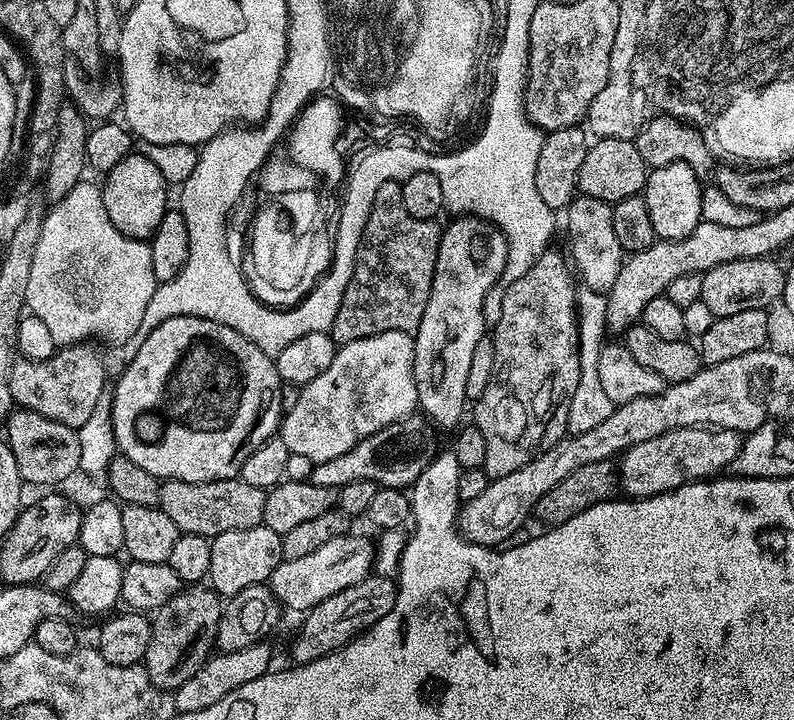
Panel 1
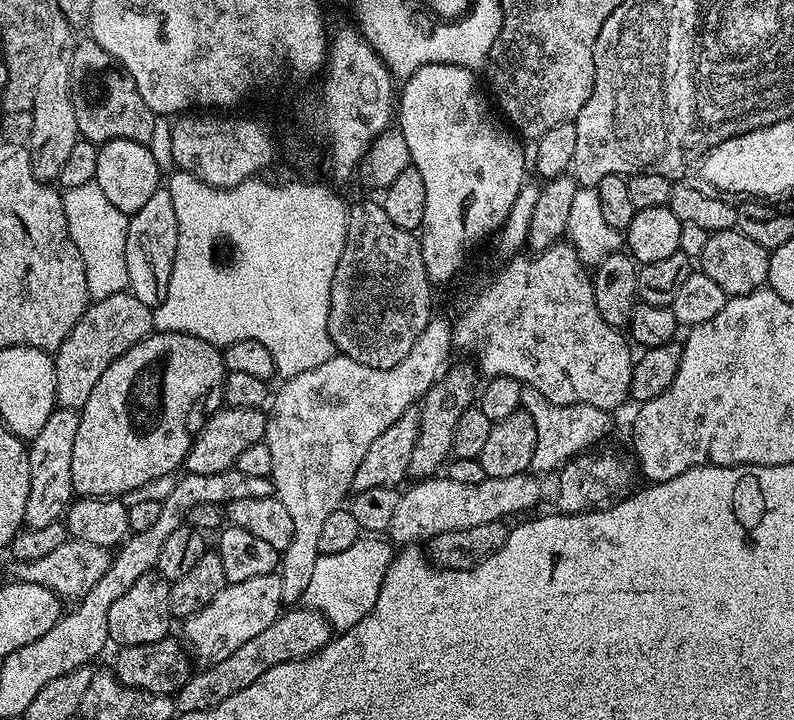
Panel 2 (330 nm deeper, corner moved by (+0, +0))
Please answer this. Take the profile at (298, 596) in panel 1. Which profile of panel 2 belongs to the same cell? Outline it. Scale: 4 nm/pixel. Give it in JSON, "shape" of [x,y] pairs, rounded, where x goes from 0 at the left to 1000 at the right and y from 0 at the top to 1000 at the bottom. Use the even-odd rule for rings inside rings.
{"shape":[[[351,793],[330,797],[330,803],[320,803],[315,808],[290,811],[283,815],[282,824],[254,853],[252,861],[244,867],[244,874],[266,915],[273,917],[285,908],[300,903],[300,897],[310,897],[310,892],[320,892],[335,869],[353,854],[355,836],[355,803]]]}

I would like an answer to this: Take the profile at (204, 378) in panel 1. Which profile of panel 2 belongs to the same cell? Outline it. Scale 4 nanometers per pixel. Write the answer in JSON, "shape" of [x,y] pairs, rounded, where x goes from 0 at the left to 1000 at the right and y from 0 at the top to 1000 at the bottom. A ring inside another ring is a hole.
{"shape":[[[193,460],[159,486],[123,525],[123,536],[113,542],[106,565],[99,568],[98,603],[93,603],[93,625],[88,636],[91,681],[97,690],[150,692],[155,683],[184,675],[194,664],[218,660],[227,643],[238,638],[244,606],[237,601],[237,576],[290,521],[283,485],[248,461]]]}

